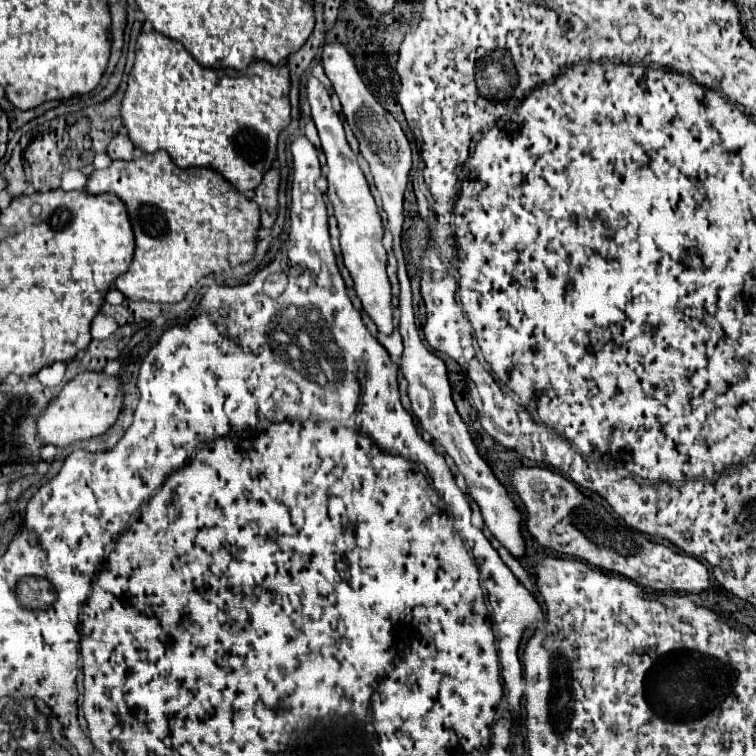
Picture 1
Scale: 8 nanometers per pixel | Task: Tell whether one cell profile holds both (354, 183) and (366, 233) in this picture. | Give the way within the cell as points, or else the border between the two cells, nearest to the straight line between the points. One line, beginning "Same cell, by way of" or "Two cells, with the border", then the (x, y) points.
Same cell, by way of (367, 207)

